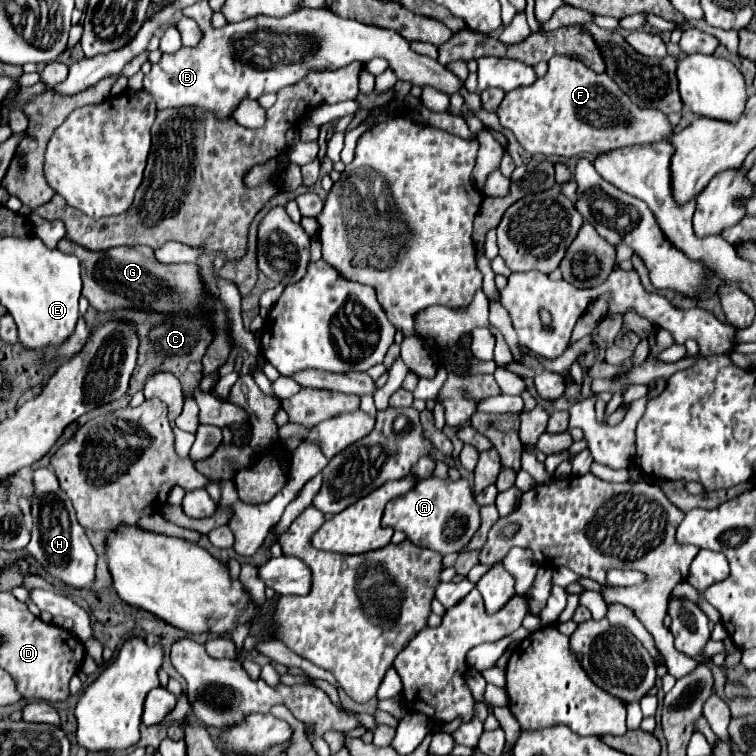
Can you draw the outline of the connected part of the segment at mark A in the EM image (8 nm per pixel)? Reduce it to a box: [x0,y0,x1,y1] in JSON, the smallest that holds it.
[382,476,480,556]

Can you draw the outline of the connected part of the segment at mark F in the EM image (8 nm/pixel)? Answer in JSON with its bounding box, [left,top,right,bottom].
[496,56,672,160]

